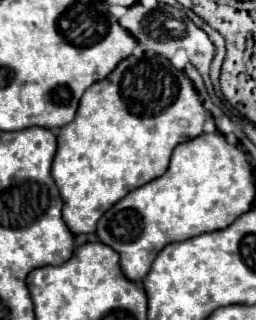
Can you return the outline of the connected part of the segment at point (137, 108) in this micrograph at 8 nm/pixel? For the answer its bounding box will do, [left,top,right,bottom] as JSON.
[51,55,207,235]

